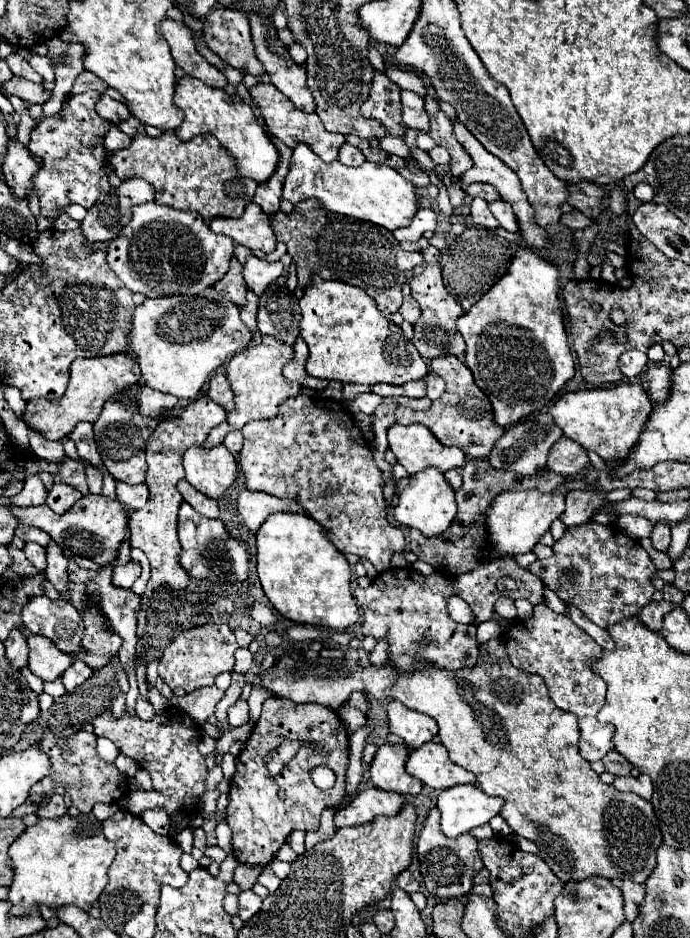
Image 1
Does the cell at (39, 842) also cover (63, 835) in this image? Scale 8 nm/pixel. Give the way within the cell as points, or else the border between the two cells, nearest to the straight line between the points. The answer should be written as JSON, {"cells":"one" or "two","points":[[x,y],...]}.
{"cells":"one","points":[[52,838]]}

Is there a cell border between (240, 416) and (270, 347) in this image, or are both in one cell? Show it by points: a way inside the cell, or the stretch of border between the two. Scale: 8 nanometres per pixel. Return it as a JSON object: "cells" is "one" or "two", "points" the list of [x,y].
{"cells":"one","points":[[256,383]]}

